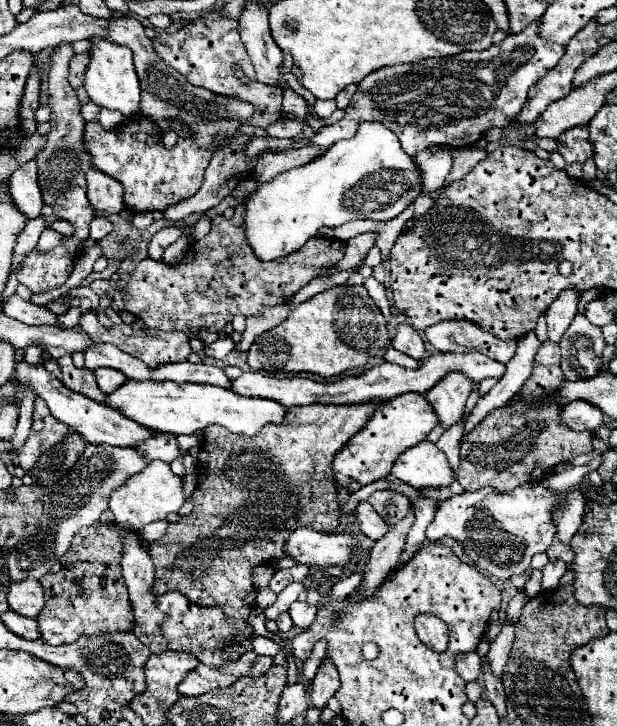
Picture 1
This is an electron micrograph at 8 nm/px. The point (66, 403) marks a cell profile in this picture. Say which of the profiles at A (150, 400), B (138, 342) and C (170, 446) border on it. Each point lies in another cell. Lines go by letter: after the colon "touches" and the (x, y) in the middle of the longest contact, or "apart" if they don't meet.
A: touches (128, 417)
B: apart
C: touches (145, 440)

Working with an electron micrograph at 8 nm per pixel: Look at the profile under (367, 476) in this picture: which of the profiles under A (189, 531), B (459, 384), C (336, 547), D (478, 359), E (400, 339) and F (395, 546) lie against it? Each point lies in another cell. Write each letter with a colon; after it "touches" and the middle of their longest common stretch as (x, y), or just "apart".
A: touches (346, 443)
B: touches (431, 407)
C: apart
D: touches (405, 393)
E: apart
F: apart

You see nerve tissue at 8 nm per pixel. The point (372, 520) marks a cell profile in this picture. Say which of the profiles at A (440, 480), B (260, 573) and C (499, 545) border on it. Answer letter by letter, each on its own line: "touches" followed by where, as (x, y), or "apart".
A: apart
B: apart
C: apart

